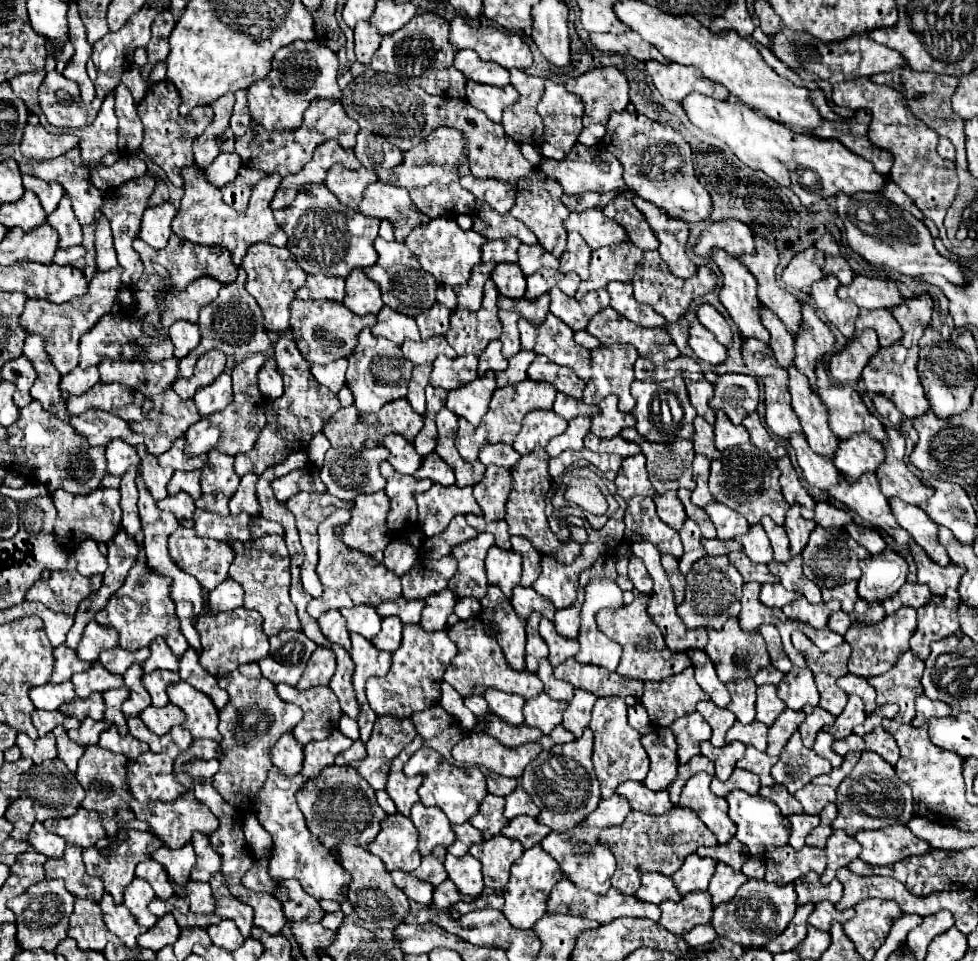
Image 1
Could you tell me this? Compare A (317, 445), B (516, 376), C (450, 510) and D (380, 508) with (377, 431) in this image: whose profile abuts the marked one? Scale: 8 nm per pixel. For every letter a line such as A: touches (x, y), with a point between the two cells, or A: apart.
A: touches (327, 438)
B: apart
C: apart
D: apart

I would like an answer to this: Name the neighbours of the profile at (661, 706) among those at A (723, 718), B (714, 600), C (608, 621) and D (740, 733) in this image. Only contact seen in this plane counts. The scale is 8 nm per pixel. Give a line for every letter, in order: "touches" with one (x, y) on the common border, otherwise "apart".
A: touches (699, 701)
B: apart
C: touches (669, 675)
D: apart

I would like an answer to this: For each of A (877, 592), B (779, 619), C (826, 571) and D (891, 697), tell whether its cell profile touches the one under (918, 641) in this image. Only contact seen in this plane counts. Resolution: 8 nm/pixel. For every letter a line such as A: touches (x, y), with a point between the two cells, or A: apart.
A: apart
B: apart
C: apart
D: touches (916, 656)

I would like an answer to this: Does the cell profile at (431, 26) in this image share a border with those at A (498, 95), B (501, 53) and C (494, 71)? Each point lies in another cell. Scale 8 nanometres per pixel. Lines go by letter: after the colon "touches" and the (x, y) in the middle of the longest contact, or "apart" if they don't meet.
A: touches (465, 89)
B: touches (449, 37)
C: touches (458, 69)

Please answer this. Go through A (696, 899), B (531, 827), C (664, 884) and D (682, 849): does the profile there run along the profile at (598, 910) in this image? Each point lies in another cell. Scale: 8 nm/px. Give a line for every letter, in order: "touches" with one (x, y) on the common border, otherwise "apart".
A: touches (659, 913)
B: apart
C: touches (645, 901)
D: touches (621, 891)

